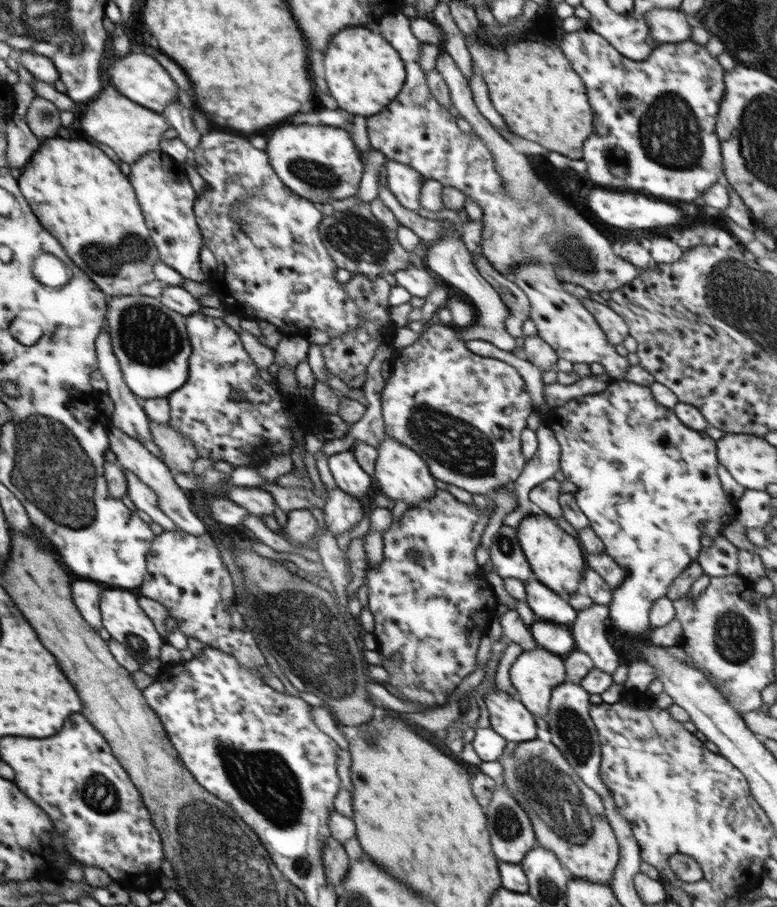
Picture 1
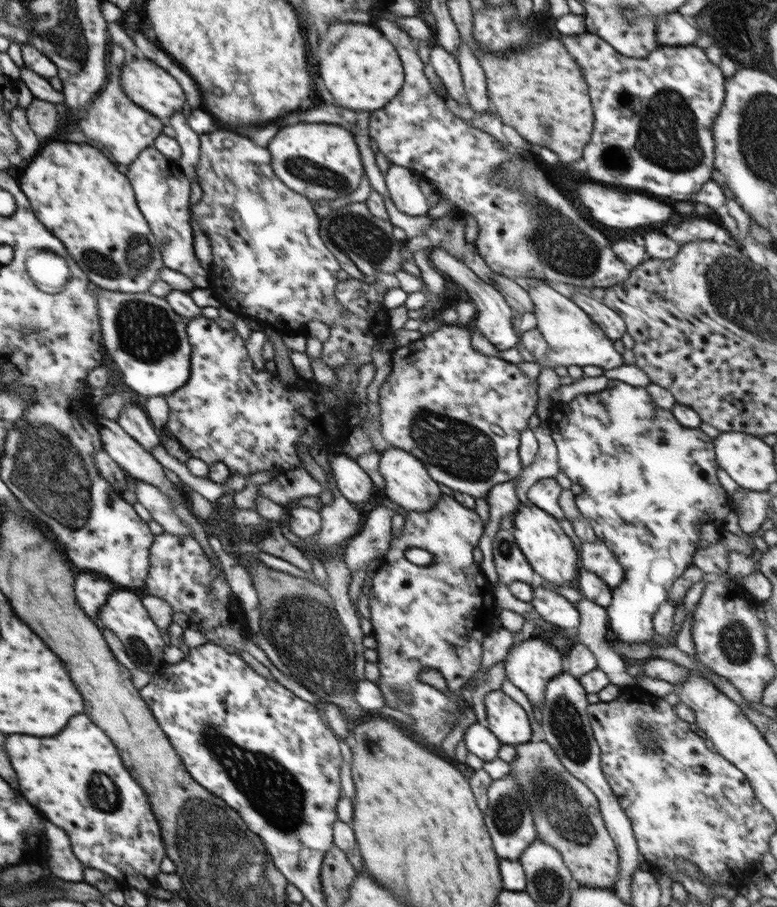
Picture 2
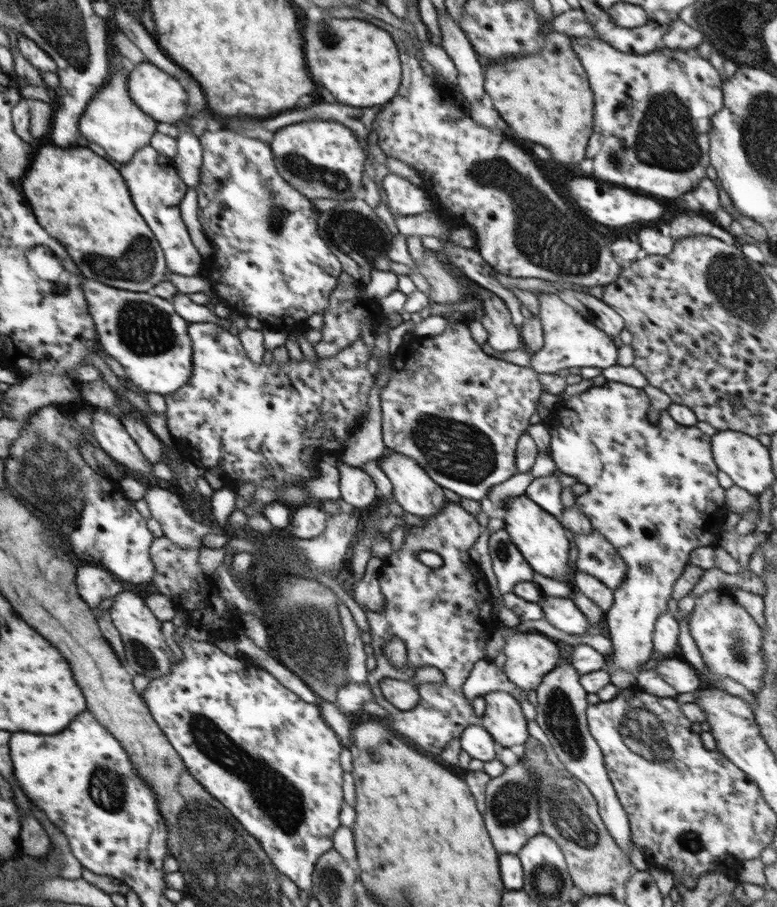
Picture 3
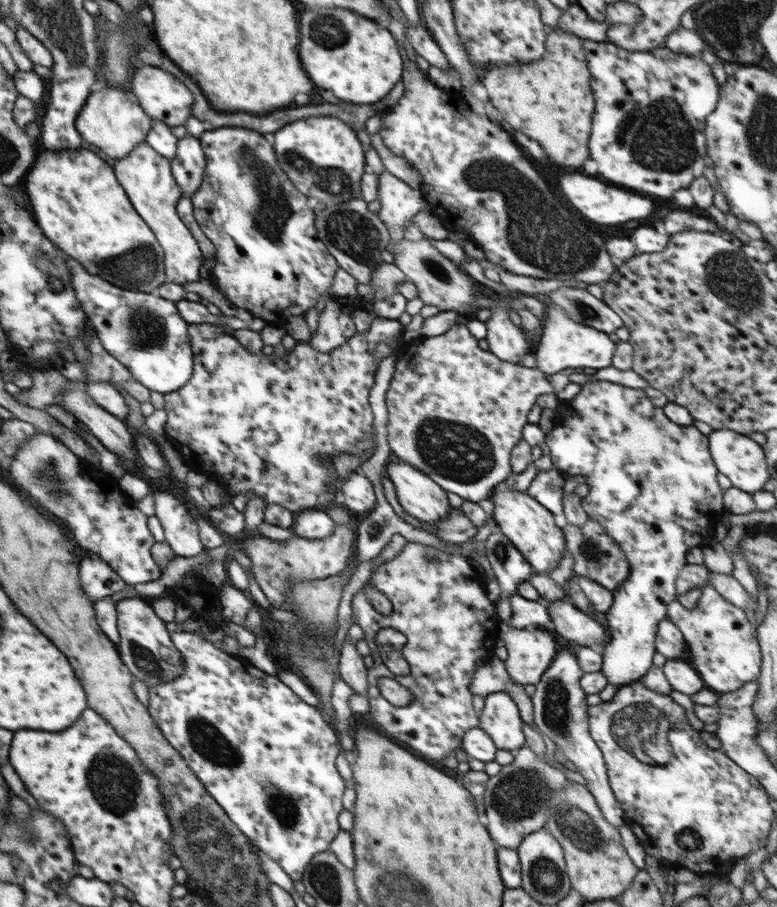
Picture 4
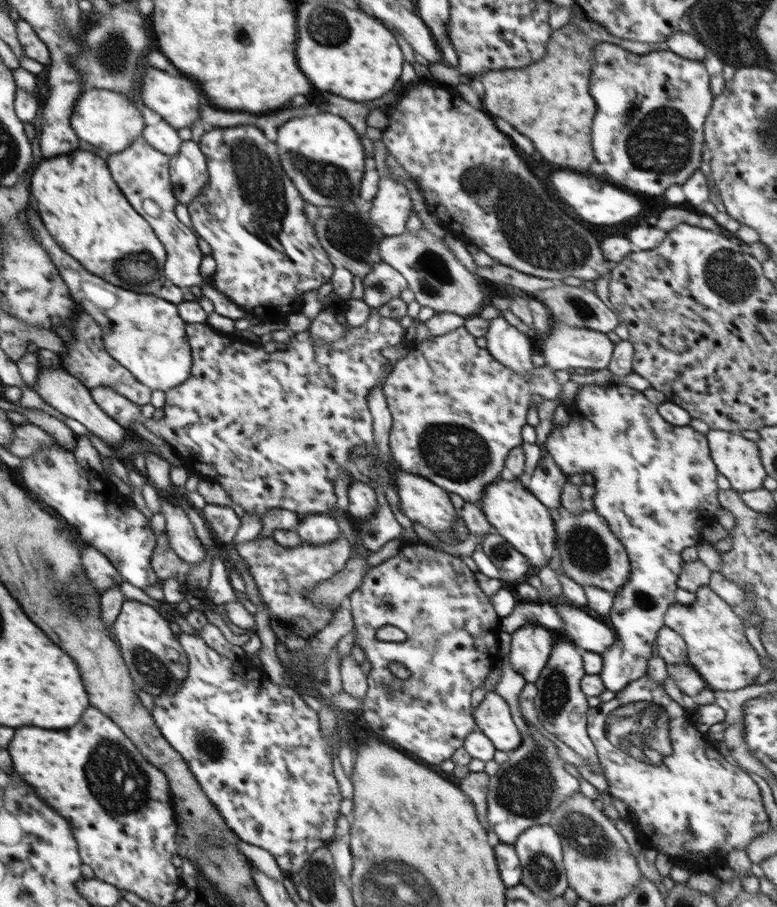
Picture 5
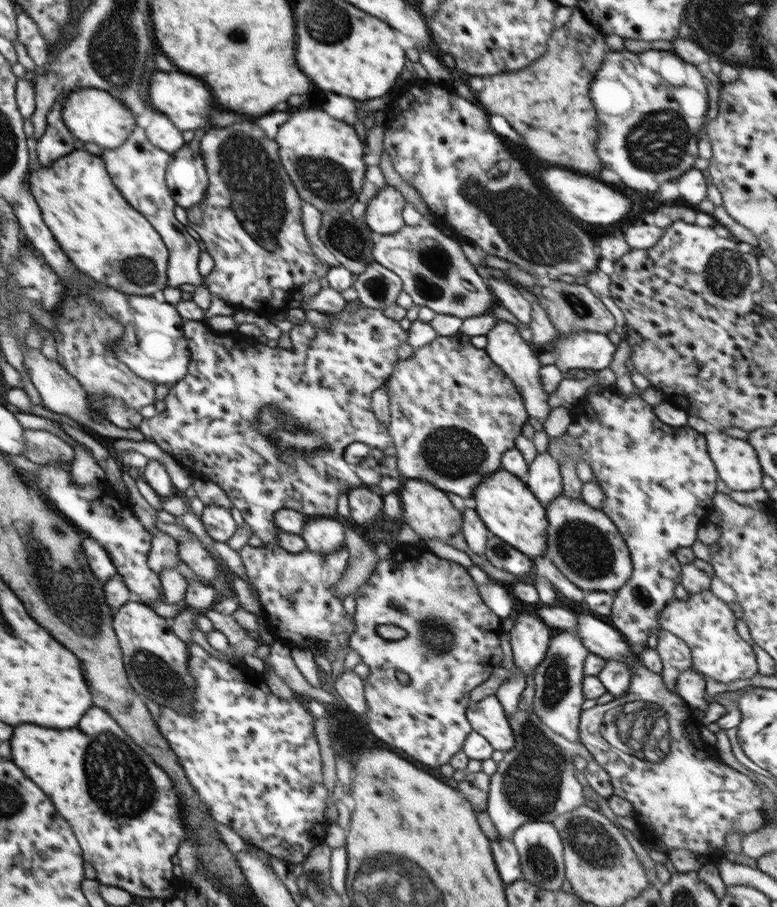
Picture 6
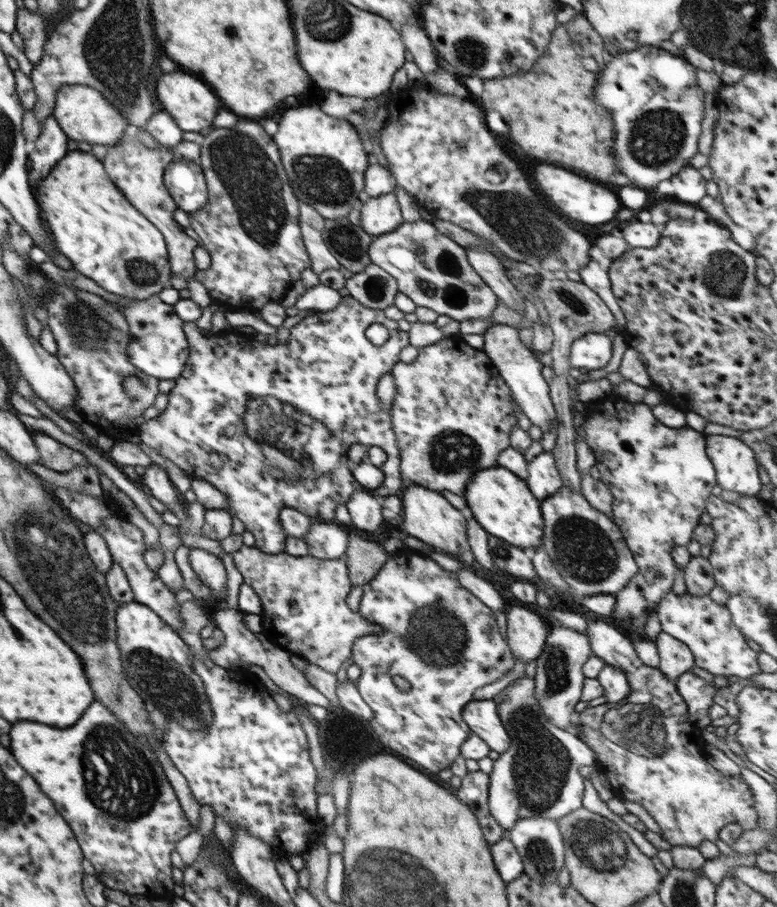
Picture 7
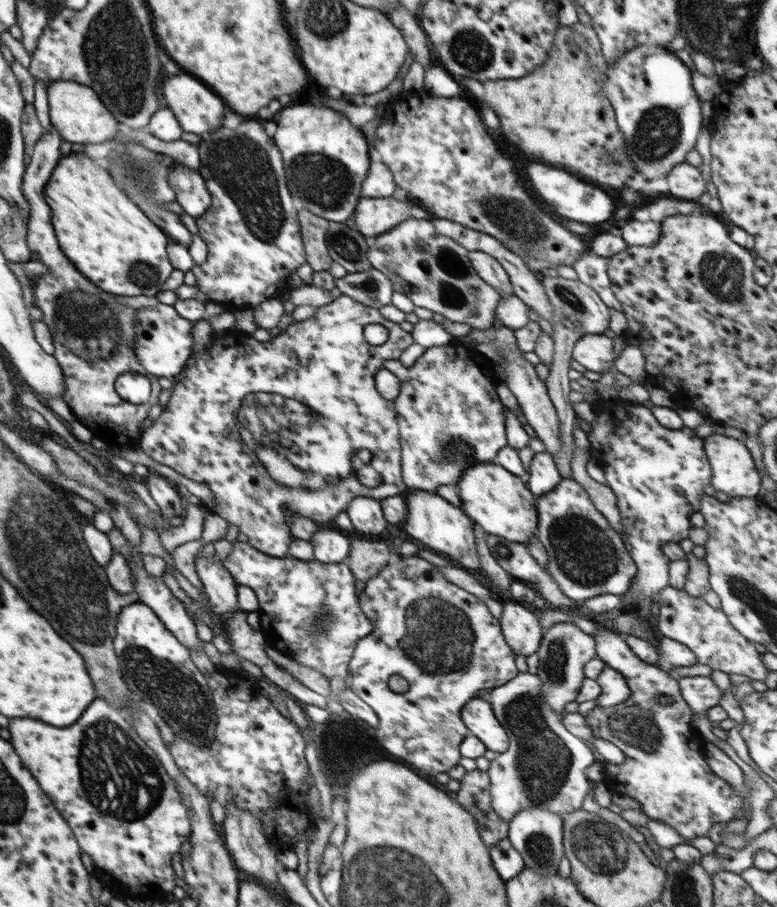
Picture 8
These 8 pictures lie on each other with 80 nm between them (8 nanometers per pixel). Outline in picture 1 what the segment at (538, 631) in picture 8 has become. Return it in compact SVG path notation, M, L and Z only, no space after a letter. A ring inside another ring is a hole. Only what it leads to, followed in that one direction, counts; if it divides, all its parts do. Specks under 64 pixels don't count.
M542 647L523 650L510 668L510 680L515 686L522 704L535 716L545 718L548 714L551 692L566 681L564 656L550 652Z

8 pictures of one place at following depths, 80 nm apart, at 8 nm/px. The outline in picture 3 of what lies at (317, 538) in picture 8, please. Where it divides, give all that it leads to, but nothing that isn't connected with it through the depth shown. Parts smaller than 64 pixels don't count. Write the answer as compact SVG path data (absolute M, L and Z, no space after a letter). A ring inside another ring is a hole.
M313 504L292 509L291 533L298 539L312 539L320 536L328 524L327 513Z

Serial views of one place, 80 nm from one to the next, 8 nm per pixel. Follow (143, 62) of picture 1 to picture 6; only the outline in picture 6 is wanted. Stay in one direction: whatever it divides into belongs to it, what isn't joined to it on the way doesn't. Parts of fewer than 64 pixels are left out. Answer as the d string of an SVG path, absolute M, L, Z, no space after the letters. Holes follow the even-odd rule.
M154 72L152 80L150 80L150 88L148 88L148 98L150 105L156 109L156 112L166 115L172 124L182 131L210 126L212 116L210 108L214 106L212 94L208 92L208 88L200 80L196 80L192 76L178 74L178 72L170 72L170 74L168 72Z

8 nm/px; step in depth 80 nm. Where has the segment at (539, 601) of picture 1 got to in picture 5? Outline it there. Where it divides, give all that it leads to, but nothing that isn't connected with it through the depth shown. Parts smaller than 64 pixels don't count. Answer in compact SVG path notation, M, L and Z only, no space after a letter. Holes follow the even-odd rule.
M554 604L563 620L560 631L581 650L602 654L616 642L616 633L592 613L587 614L566 604Z

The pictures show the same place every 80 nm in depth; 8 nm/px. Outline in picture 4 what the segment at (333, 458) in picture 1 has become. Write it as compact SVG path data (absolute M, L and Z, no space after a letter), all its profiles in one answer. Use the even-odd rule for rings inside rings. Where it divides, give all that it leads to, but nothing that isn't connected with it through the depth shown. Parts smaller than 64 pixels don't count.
M352 470L348 473L342 481L341 493L344 495L343 506L355 513L368 514L376 506L372 481L361 471Z

